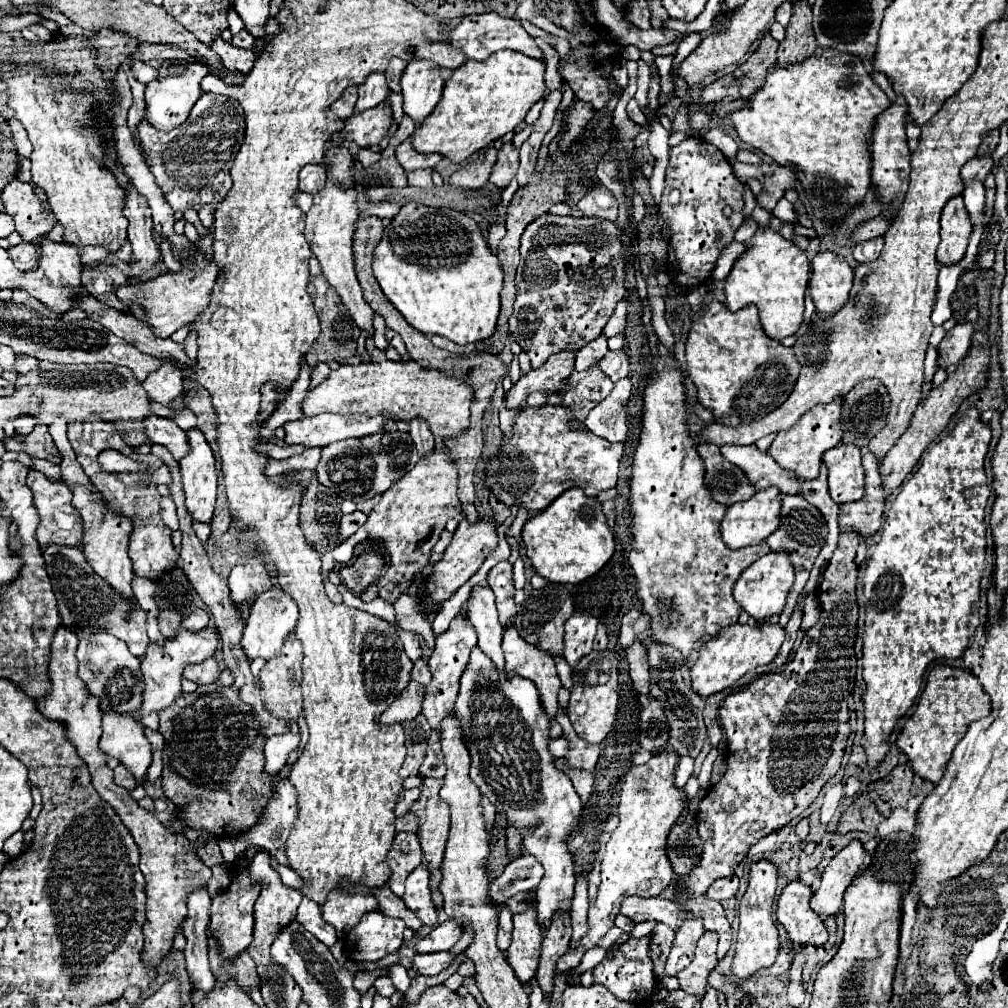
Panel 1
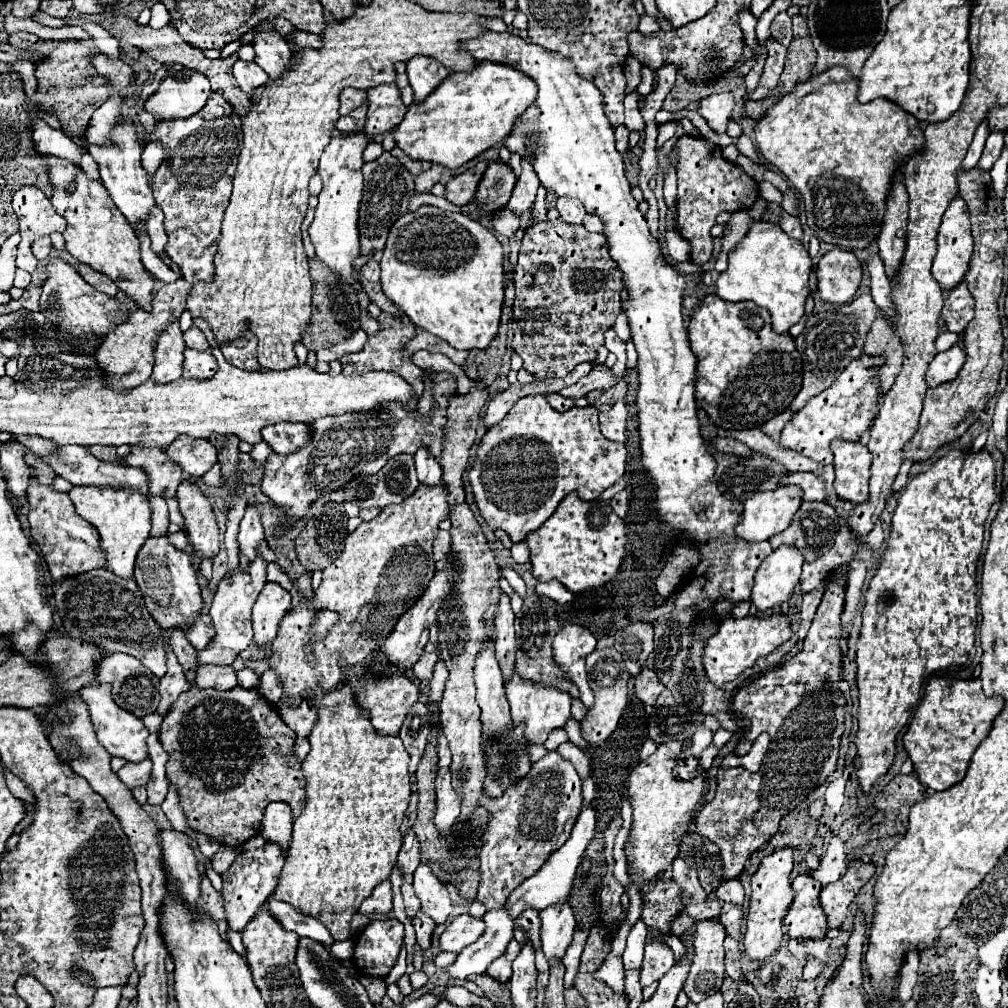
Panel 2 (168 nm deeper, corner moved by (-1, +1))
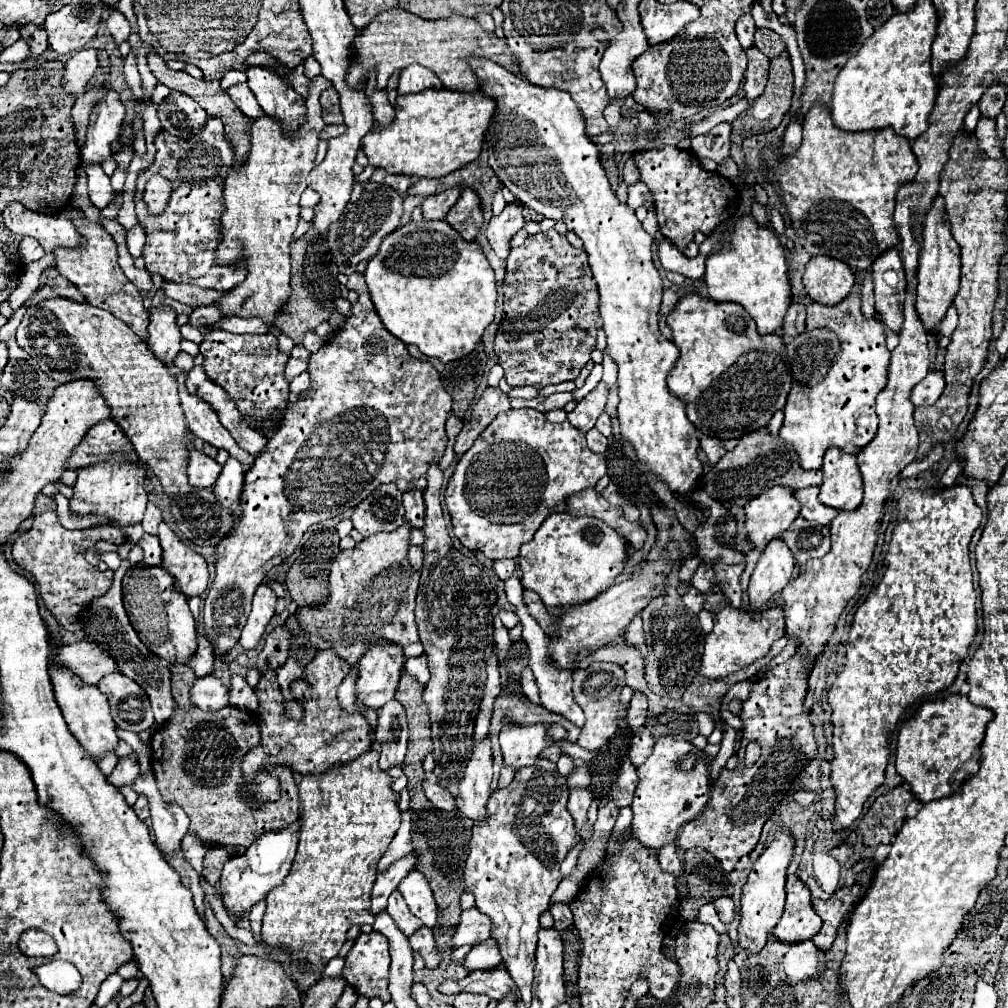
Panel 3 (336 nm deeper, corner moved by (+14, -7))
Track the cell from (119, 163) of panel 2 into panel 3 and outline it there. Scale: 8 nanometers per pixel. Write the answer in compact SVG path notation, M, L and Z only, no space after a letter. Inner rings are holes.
M108 90L106 96L102 96L90 112L86 146L82 148L82 166L88 166L92 162L100 164L106 156L112 156L110 144L120 138L122 118L124 104L118 92Z

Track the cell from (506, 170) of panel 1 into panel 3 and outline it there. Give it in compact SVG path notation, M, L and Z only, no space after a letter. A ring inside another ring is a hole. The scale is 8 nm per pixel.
M466 188L462 192L458 202L446 214L446 222L456 232L460 232L460 236L466 238L468 242L472 242L476 238L484 220L482 220L482 208L478 202L478 194L472 188Z

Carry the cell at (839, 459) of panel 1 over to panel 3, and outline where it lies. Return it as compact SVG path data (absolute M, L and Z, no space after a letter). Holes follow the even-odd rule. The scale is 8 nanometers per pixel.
M828 448L824 454L824 484L818 500L836 510L856 510L862 504L862 474L854 454Z

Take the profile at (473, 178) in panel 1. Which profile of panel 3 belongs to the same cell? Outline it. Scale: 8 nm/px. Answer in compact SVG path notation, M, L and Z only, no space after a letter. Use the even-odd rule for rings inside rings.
M454 186L450 190L444 190L440 194L434 194L434 196L428 196L424 202L422 202L422 214L426 220L444 220L448 210L454 206L454 202L460 198L460 188Z

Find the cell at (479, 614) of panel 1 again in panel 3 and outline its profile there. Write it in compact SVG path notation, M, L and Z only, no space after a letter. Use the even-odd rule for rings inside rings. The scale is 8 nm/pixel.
M490 738L484 742L476 742L472 750L472 758L466 766L464 778L460 780L456 808L470 820L484 822L488 820L488 798L492 794L492 746Z

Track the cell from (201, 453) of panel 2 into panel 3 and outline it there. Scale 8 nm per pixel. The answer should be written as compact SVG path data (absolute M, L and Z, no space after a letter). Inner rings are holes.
M190 450L188 478L190 478L192 486L198 486L198 488L214 486L220 470L222 470L222 466L214 458L210 458L198 450Z

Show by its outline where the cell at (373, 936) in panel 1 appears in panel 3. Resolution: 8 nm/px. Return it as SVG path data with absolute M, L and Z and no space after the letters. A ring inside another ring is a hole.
M376 932L360 934L346 954L342 976L354 988L358 996L390 1000L388 978L390 978L390 954L388 940Z

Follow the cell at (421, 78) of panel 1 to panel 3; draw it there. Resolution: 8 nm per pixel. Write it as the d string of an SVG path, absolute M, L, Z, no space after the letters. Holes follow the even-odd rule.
M412 64L402 70L400 82L398 82L398 94L416 94L424 90L440 90L442 82L436 78L436 74L420 64Z

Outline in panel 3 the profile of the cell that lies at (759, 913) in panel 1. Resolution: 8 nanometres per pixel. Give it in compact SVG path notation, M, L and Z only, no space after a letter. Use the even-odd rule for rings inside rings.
M778 830L774 834L774 840L768 844L768 848L760 854L760 858L754 862L748 880L742 888L742 908L740 908L740 926L738 926L738 936L740 936L740 946L750 950L750 952L760 952L766 946L768 932L776 926L780 920L780 914L784 910L784 900L786 900L786 870L792 862L794 854L794 838L790 830Z

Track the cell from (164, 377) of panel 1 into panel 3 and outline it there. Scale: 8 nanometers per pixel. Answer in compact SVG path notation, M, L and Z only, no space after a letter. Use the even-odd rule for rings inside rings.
M152 306L150 312L150 326L148 326L148 348L156 358L160 358L166 366L172 366L174 356L180 352L180 326L176 322L176 312L166 306Z

